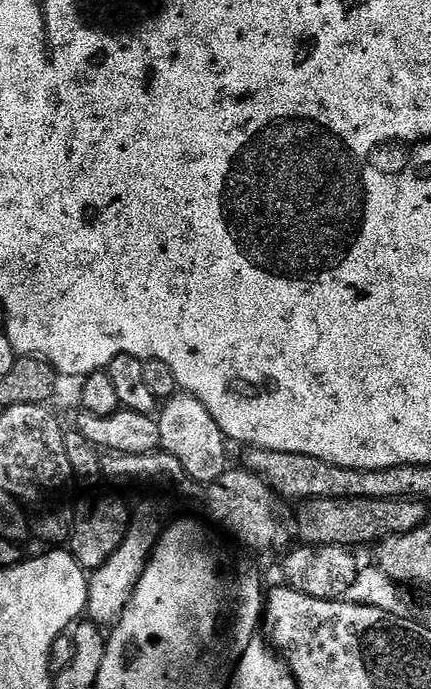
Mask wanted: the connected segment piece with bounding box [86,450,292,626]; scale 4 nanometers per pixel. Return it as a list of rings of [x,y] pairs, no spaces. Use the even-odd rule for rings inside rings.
[[[163,450],[125,456],[108,452],[101,455],[100,461],[103,479],[113,480],[130,496],[130,523],[116,553],[88,576],[86,616],[91,623],[115,626],[120,620],[157,542],[168,526],[166,515],[178,508],[201,510],[206,517],[231,530],[244,545],[254,550],[276,550],[292,539],[289,525],[287,528],[284,524],[279,495],[256,472],[240,466],[233,467],[224,472],[222,478],[205,485],[189,479],[180,461]],[[170,491],[172,493],[166,493]]]

